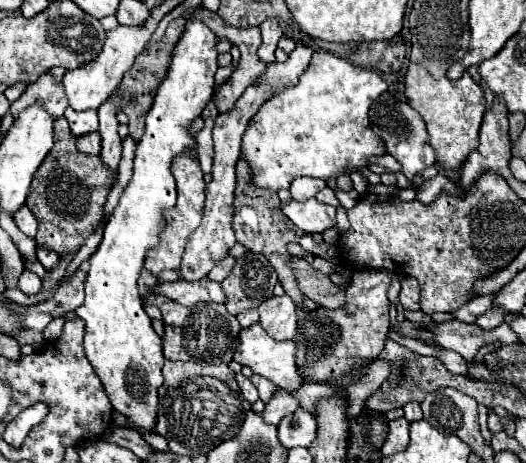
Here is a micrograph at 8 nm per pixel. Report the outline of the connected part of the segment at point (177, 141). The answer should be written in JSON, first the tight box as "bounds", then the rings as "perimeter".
{"bounds":[76,20,218,432],"perimeter":[[[188,20],[184,26],[184,34],[180,36],[178,44],[172,50],[170,66],[166,72],[166,78],[160,82],[152,108],[146,114],[146,132],[140,140],[140,150],[136,150],[134,158],[134,176],[128,184],[128,188],[122,192],[120,202],[110,216],[104,238],[96,250],[96,254],[90,258],[90,270],[86,278],[86,300],[80,308],[76,308],[76,316],[86,322],[86,336],[84,336],[84,350],[94,366],[94,372],[102,380],[104,392],[110,398],[116,412],[120,412],[128,420],[128,428],[136,432],[152,432],[156,426],[156,412],[158,412],[158,388],[162,386],[162,340],[154,332],[150,318],[146,316],[142,308],[142,300],[136,288],[144,254],[146,250],[154,248],[158,244],[158,232],[162,232],[162,212],[176,204],[176,184],[174,176],[170,172],[172,158],[184,150],[196,150],[194,138],[186,128],[202,114],[204,106],[210,102],[214,95],[215,74],[218,70],[218,52],[216,52],[216,36],[214,32],[202,22],[202,20]]]}

